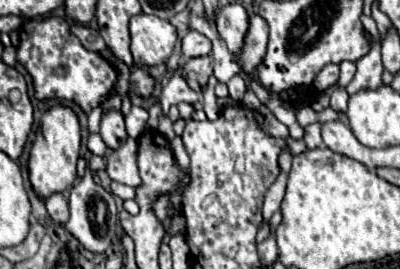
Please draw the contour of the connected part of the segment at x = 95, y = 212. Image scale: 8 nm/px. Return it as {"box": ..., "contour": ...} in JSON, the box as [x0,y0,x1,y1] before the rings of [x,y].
{"box":[65,172,119,252],"contour":[[[87,172],[85,178],[77,180],[75,186],[71,188],[69,210],[71,210],[71,218],[65,224],[65,228],[79,240],[83,248],[87,248],[89,252],[107,252],[107,248],[115,244],[115,234],[119,228],[115,198],[113,194],[103,190],[103,186],[93,182],[91,172]]]}

